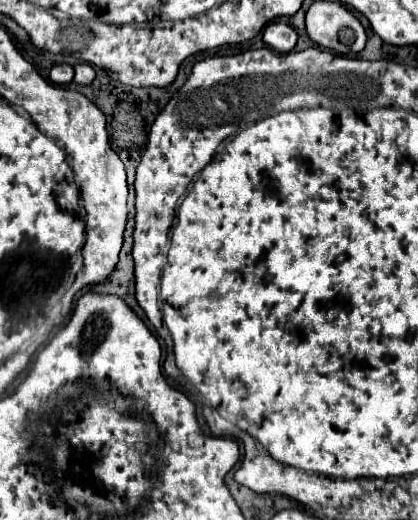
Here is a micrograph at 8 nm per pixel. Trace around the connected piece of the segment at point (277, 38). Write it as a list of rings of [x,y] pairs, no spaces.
[[[269,23],[263,31],[263,41],[279,53],[289,53],[297,43],[297,33],[287,23]]]

